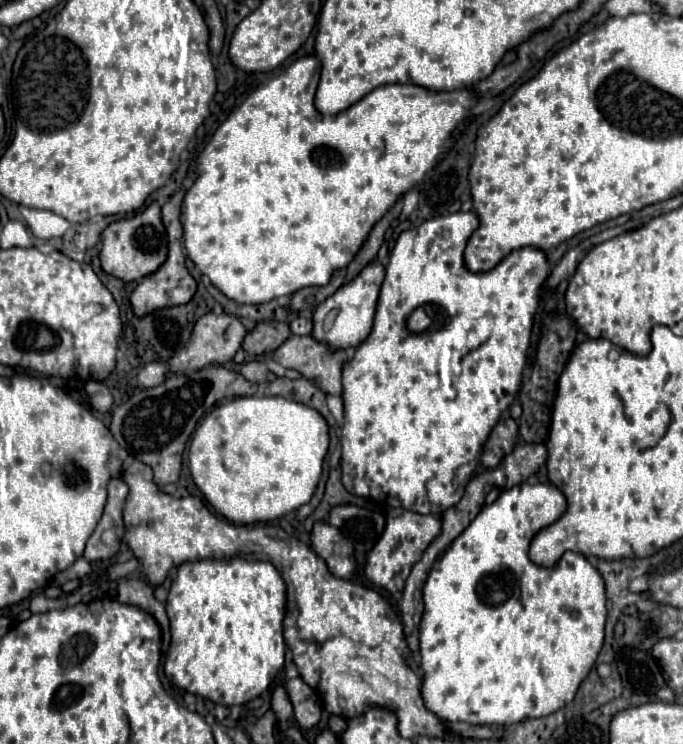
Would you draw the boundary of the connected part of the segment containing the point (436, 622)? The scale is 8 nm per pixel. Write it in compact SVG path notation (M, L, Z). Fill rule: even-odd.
M520 483L520 485L512 487L510 491L504 491L492 505L486 505L482 509L482 513L478 513L478 517L468 525L468 529L460 537L456 537L452 541L450 549L446 549L446 553L434 563L434 569L430 571L430 577L426 579L426 585L424 585L424 617L420 623L420 653L422 653L420 667L424 671L424 685L422 685L424 703L440 719L450 721L450 723L474 721L474 725L512 725L512 723L520 723L526 719L544 717L544 715L550 715L550 713L562 709L566 703L572 703L580 683L588 677L588 673L590 673L590 669L592 669L592 665L602 649L602 643L604 643L604 625L606 625L606 615L608 615L604 579L602 579L600 571L594 569L588 563L588 559L580 553L566 553L558 561L558 565L552 569L534 565L528 556L532 537L538 531L542 531L544 527L556 523L564 515L564 511L566 511L566 497L562 495L560 489L556 489L552 485L544 485L544 483L536 483L536 485ZM508 569L512 569L518 579L514 575L510 575ZM520 593L522 593L522 603L518 601L518 605L506 605L506 609L502 609L502 601L506 601L504 595L506 597L516 595L520 599Z

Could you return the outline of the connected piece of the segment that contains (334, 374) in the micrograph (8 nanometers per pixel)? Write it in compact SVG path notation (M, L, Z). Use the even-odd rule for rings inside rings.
M292 335L292 337L288 337L274 353L270 353L270 359L276 361L276 363L280 363L282 367L300 371L306 379L314 381L316 387L318 387L320 391L324 391L326 395L336 395L336 397L340 397L340 395L342 395L342 365L346 365L346 361L350 359L352 353L354 353L352 349L348 349L348 351L340 349L340 351L334 351L334 353L328 355L326 347L324 347L322 343L318 343L318 341L314 341L310 335L306 335L306 337L296 337L296 335ZM322 351L324 351L324 363L322 363Z

